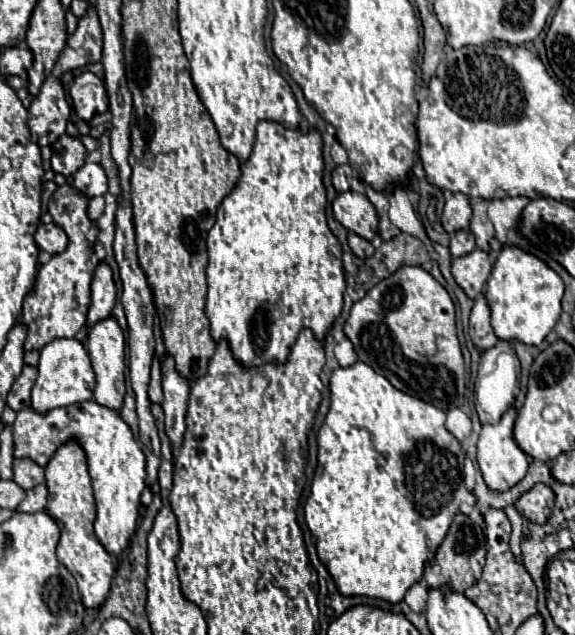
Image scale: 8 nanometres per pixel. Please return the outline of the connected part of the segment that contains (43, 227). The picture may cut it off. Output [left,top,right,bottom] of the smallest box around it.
[34,224,68,254]

